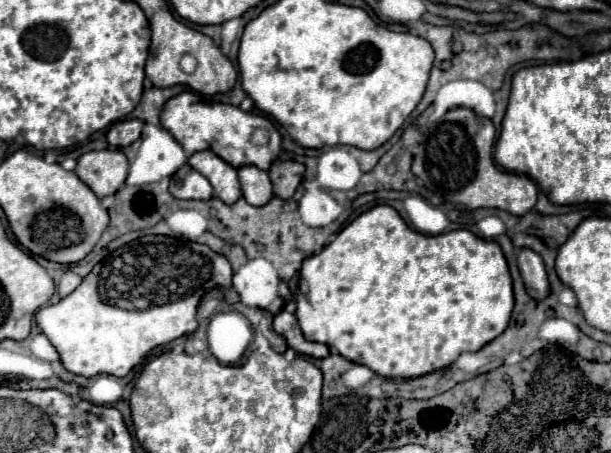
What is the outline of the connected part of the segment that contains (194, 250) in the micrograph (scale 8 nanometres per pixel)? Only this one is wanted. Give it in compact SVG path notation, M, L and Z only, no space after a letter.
M146 235L108 253L108 257L94 265L90 275L68 297L64 297L56 305L38 309L36 323L42 329L42 333L50 339L50 343L56 347L62 365L68 371L82 377L94 377L100 373L126 377L130 369L142 363L142 359L154 347L196 331L196 307L206 289L230 285L232 267L224 255L212 251L206 245L192 243L182 237Z

